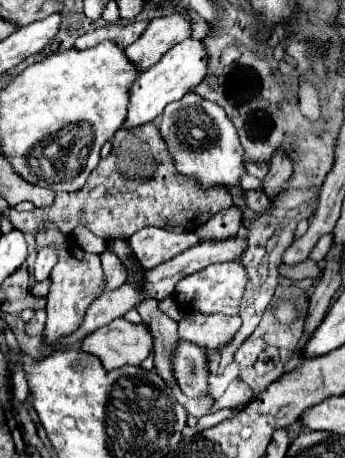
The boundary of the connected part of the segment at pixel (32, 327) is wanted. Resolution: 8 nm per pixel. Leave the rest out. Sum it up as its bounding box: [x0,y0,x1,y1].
[26,308,46,336]

